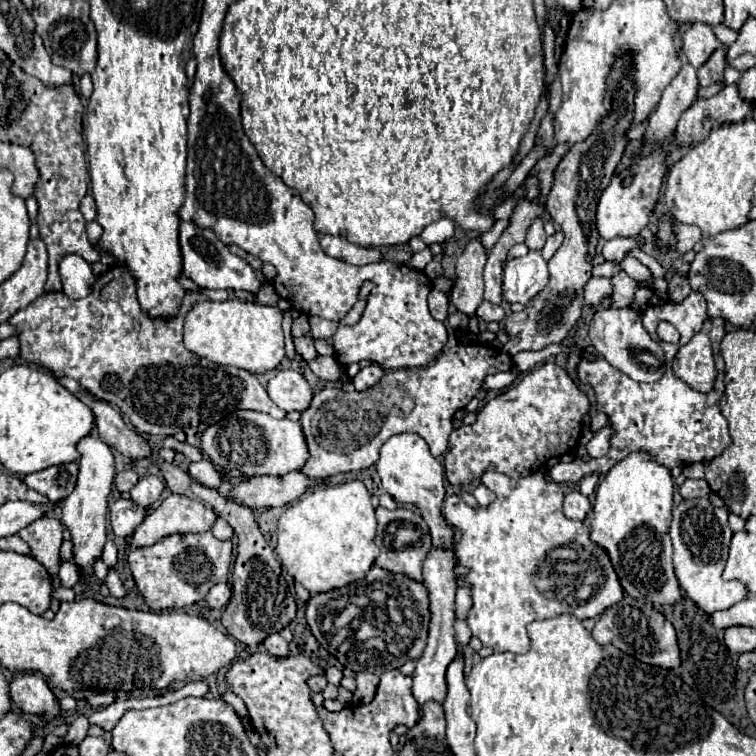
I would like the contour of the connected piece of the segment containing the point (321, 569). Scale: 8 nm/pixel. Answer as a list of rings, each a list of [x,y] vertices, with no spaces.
[[[362,481],[308,493],[286,509],[278,521],[277,533],[276,553],[282,567],[312,595],[364,579],[380,553],[374,543],[374,507]]]

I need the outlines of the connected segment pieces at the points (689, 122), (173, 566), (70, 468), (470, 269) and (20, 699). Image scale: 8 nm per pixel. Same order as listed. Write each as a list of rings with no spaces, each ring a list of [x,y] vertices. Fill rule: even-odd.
[[[736,83],[724,85],[720,93],[708,99],[696,99],[694,105],[680,115],[676,139],[680,145],[700,143],[722,121],[744,121],[748,115],[752,115],[752,111],[754,103],[740,97]]]
[[[210,531],[204,533],[174,533],[154,545],[132,549],[128,565],[138,585],[144,603],[154,611],[182,609],[206,597],[212,585],[226,583],[232,563],[232,541],[220,541]]]
[[[66,463],[42,469],[38,473],[30,473],[24,477],[24,483],[30,489],[46,495],[50,501],[62,501],[72,493],[76,477],[78,477],[78,463]]]
[[[472,239],[466,245],[464,253],[458,257],[456,283],[450,293],[452,305],[468,317],[474,317],[478,305],[484,301],[482,299],[482,295],[484,295],[484,281],[482,281],[484,265],[486,265],[484,247],[480,247],[480,243],[476,243],[476,239]]]
[[[18,675],[10,685],[10,699],[22,709],[22,713],[40,715],[46,717],[46,721],[52,721],[60,713],[60,703],[42,675]]]

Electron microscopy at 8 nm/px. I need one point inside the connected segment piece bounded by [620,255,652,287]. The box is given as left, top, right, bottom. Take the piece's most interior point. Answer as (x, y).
(633, 267)

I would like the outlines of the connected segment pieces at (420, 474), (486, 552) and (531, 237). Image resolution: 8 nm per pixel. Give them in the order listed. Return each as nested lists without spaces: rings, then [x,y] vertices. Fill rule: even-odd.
[[[398,433],[382,445],[376,469],[382,479],[382,487],[396,501],[416,505],[422,511],[422,517],[432,533],[432,545],[438,549],[454,551],[454,529],[442,519],[440,511],[444,501],[444,469],[432,457],[428,443],[418,433]]]
[[[536,471],[528,477],[512,479],[508,475],[500,475],[498,483],[498,495],[496,501],[488,509],[472,509],[468,507],[460,495],[450,495],[444,501],[444,517],[446,521],[460,529],[462,539],[458,541],[456,559],[466,565],[472,573],[466,575],[468,583],[472,585],[472,599],[474,605],[468,615],[468,627],[472,629],[472,635],[482,641],[484,647],[490,647],[494,651],[510,651],[510,653],[526,653],[530,649],[526,625],[536,619],[550,619],[562,613],[570,613],[578,619],[594,619],[604,609],[616,605],[624,597],[624,589],[618,581],[618,575],[610,563],[608,553],[590,541],[588,527],[582,521],[566,519],[562,513],[562,499],[564,493],[558,483],[546,480],[543,471]],[[568,543],[580,543],[584,551],[584,561],[574,563],[560,563],[550,561],[548,553],[554,547],[568,545]]]
[[[541,218],[534,219],[526,233],[526,245],[532,251],[540,251],[546,242],[547,235],[544,231],[544,222]],[[540,225],[540,227],[538,227]]]

